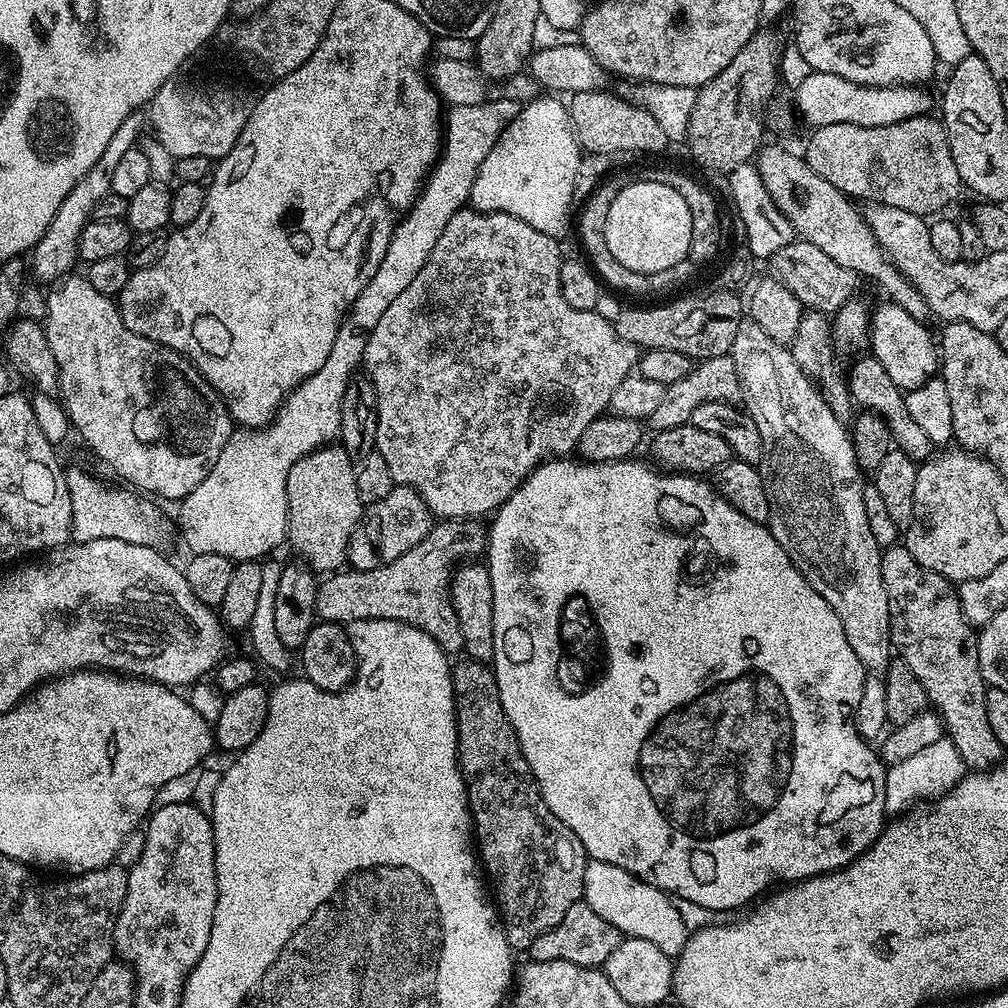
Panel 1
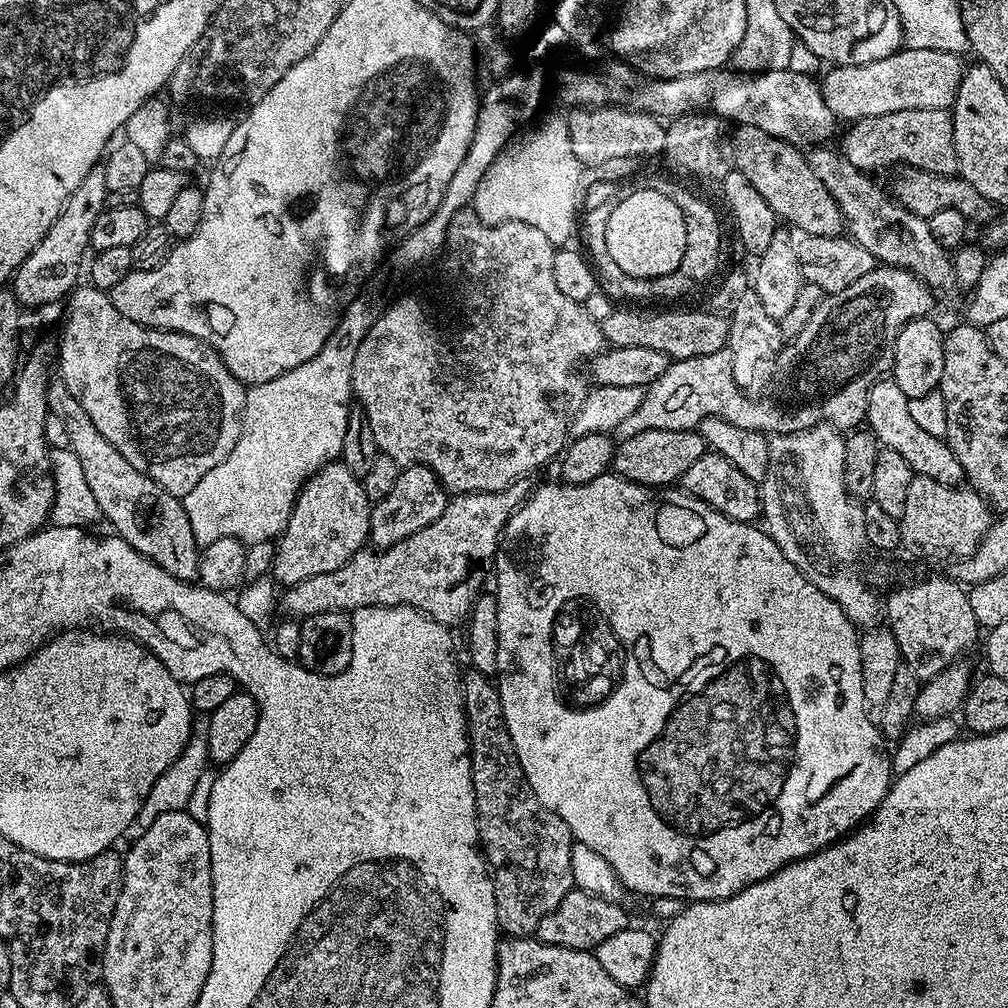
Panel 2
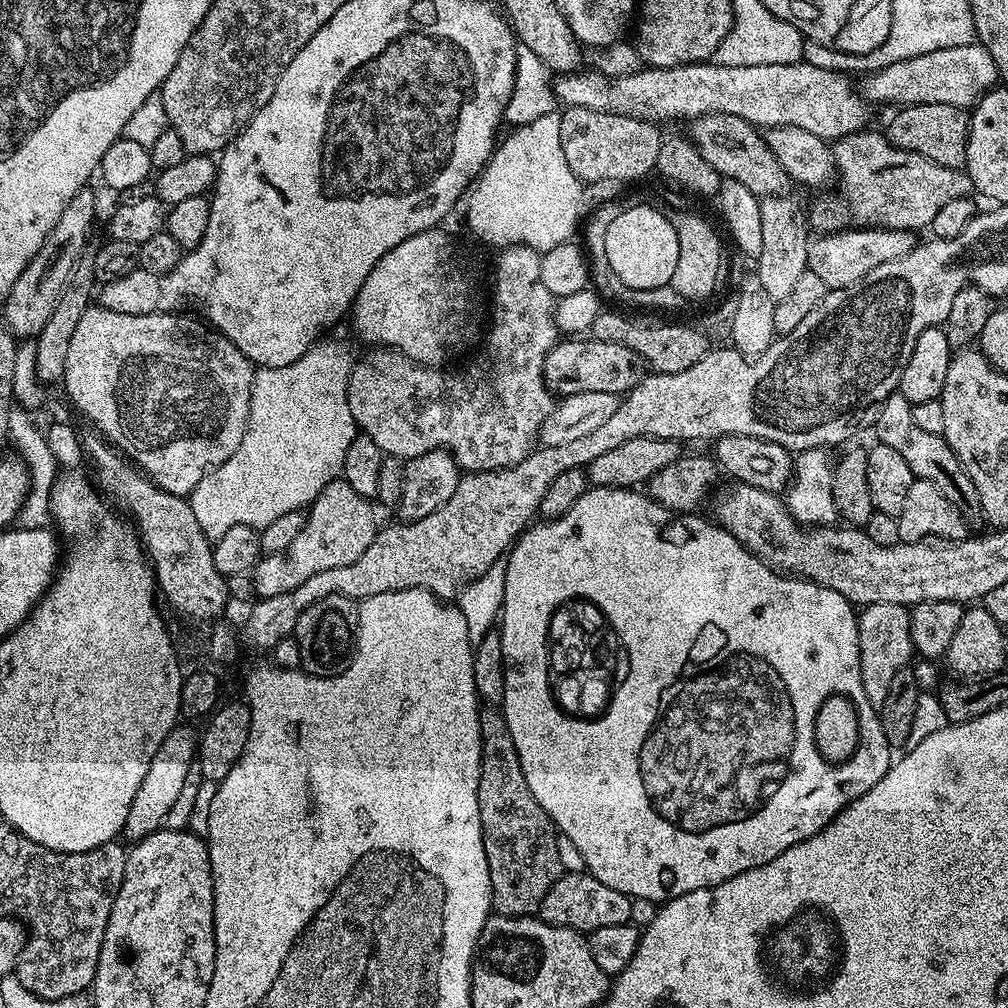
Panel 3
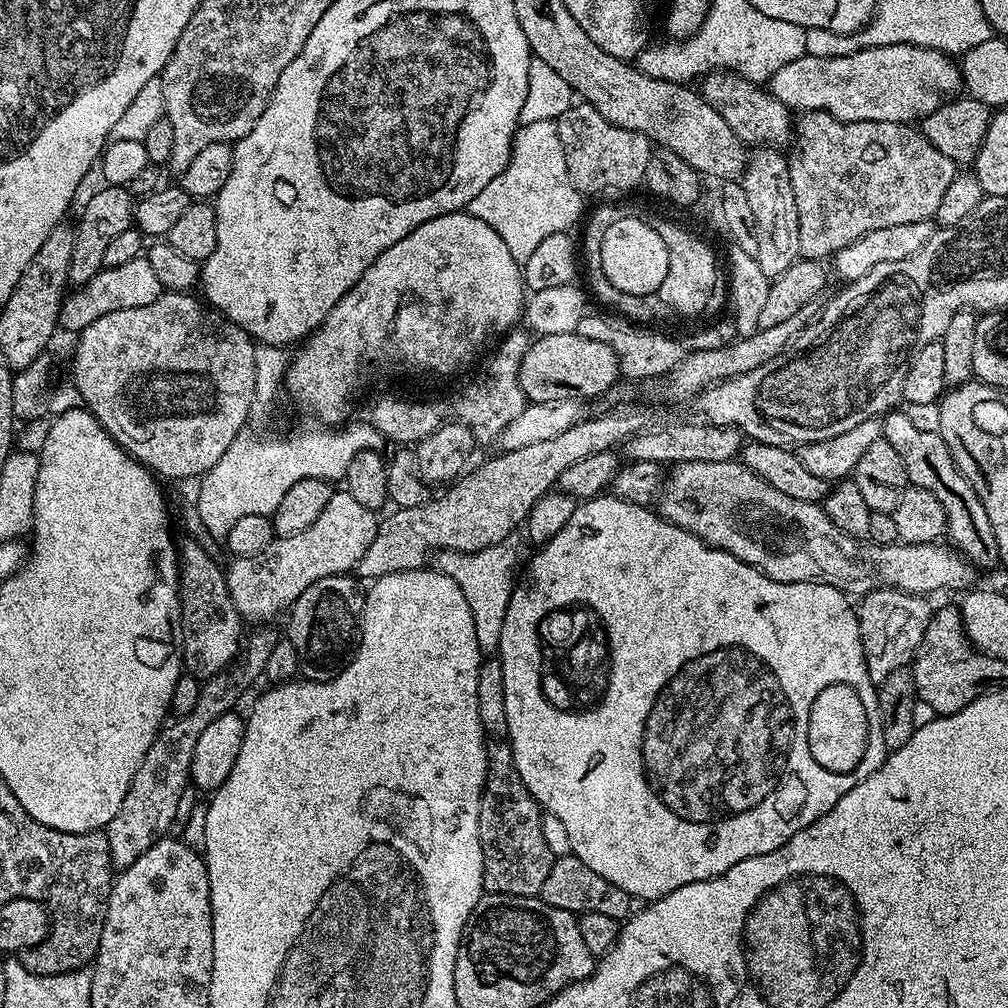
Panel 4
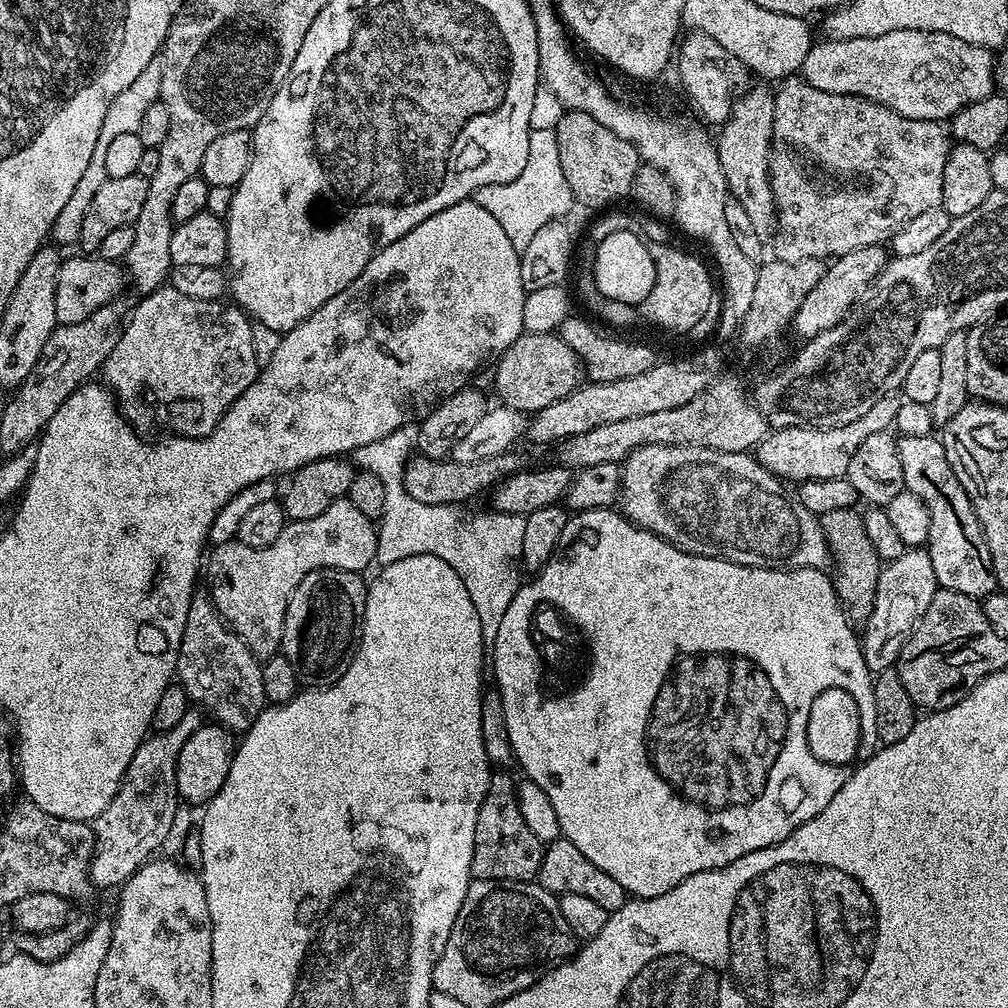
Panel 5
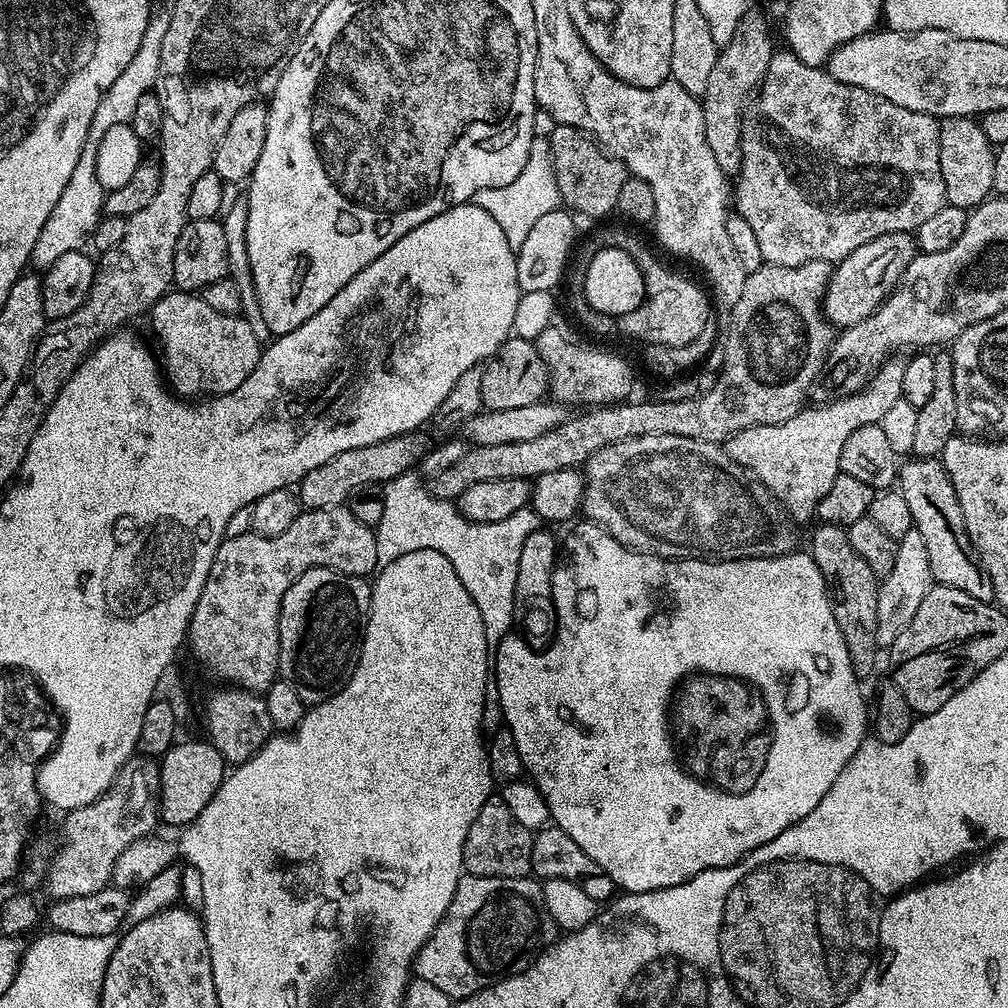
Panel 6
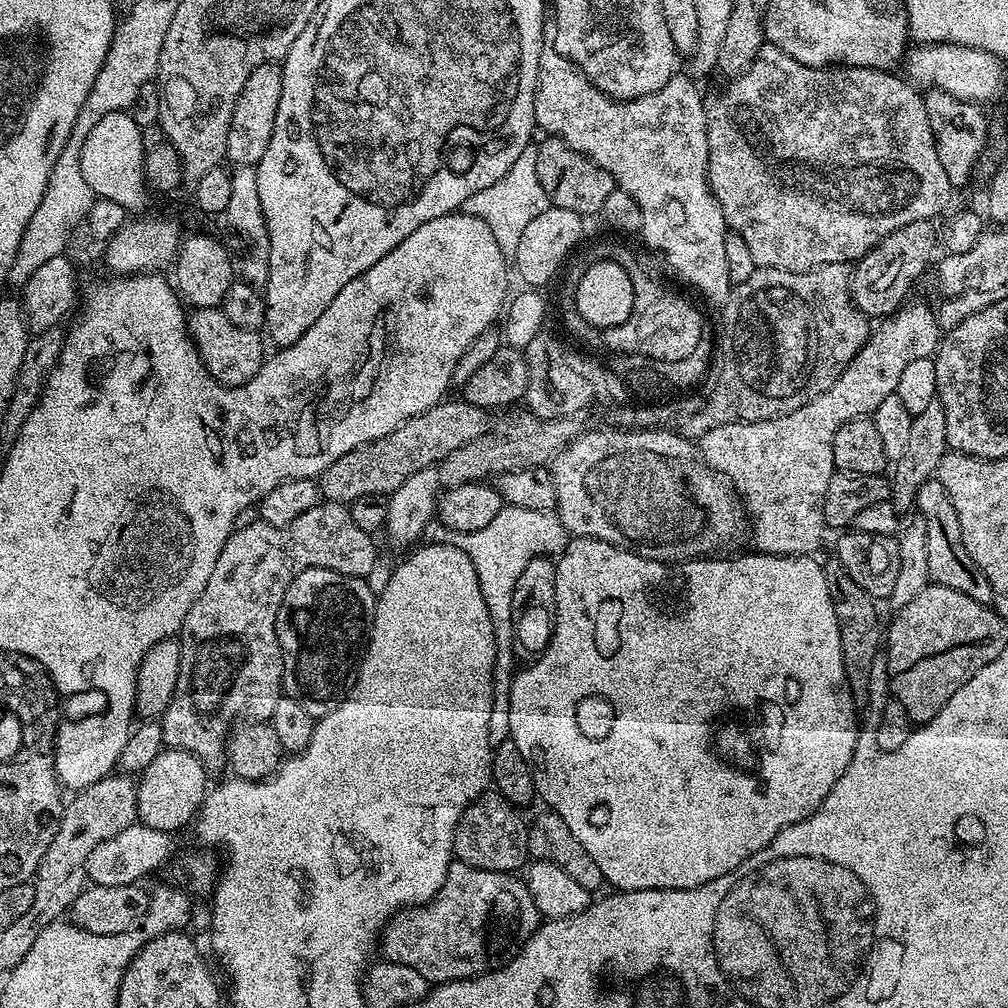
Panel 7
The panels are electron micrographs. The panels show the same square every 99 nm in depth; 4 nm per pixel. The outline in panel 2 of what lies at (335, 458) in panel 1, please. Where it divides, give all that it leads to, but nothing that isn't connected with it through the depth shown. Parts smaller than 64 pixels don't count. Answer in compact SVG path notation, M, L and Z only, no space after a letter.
M333 462L322 466L300 485L292 517L288 519L288 524L284 527L276 544L276 556L272 560L271 575L281 585L295 586L306 578L314 578L314 574L330 574L330 570L338 570L342 566L346 566L346 562L350 562L350 558L354 558L354 554L369 543L368 531L371 517L372 504L366 494L361 477L355 476L343 462Z

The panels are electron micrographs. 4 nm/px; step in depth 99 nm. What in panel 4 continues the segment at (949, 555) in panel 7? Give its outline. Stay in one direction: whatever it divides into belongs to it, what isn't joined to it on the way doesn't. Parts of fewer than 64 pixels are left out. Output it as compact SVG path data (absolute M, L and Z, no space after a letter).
M893 410L887 413L883 417L883 422L882 438L890 442L894 450L898 450L906 466L909 485L922 490L930 490L930 494L934 494L934 498L942 502L948 523L946 536L951 547L955 548L972 565L973 569L997 567L1000 564L998 542L994 542L994 526L990 526L990 518L986 518L986 506L982 506L974 486L970 486L970 482L958 470L939 432L917 430L914 422L910 422L907 411L904 410Z

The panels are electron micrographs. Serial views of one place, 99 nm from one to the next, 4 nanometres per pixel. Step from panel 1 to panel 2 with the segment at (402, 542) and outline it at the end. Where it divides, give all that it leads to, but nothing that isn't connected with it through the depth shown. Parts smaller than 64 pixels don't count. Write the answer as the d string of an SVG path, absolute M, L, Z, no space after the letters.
M425 464L401 467L398 482L394 482L390 494L386 494L386 498L372 504L372 517L368 531L371 543L373 545L376 543L377 549L389 548L402 542L402 538L410 538L410 534L418 534L418 530L430 526L430 522L434 522L434 518L438 518L442 510L446 510L449 499L449 493Z

